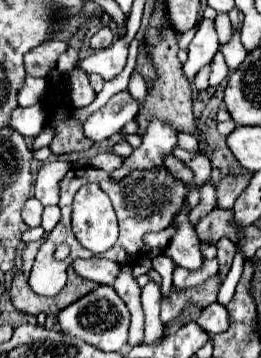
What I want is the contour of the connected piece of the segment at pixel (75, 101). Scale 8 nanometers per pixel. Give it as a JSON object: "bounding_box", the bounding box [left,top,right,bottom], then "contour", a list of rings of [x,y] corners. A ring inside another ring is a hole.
{"bounding_box":[67,68,95,108],"contour":[[[73,68],[67,72],[67,84],[69,84],[69,102],[73,108],[89,106],[95,100],[95,92],[89,86],[87,74],[81,68]]]}

